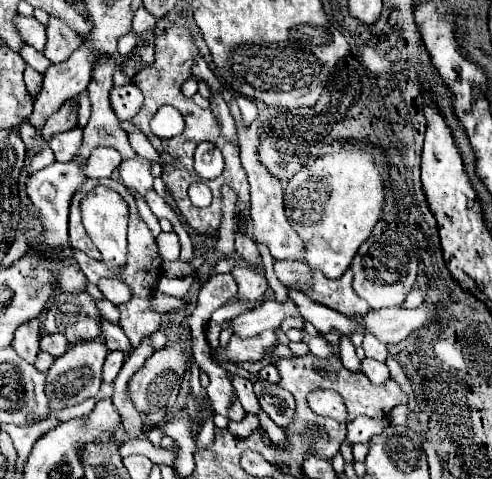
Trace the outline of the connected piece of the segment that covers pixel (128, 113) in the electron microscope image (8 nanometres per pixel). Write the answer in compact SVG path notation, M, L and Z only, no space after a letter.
M130 83L124 87L114 87L110 93L110 103L120 121L130 121L142 109L144 99L140 89L136 89L136 85Z

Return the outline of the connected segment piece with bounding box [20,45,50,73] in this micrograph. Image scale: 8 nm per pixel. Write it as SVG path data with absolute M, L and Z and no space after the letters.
M28 45L20 51L20 55L22 55L22 59L24 59L30 67L34 67L38 73L46 73L46 69L50 67L50 61L48 61L40 51L36 51L36 49L28 47Z

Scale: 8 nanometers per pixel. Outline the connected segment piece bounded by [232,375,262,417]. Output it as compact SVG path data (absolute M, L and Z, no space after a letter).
M232 375L232 383L234 383L234 387L236 387L236 393L238 393L238 399L240 399L244 411L258 417L258 415L262 413L262 407L260 407L260 403L258 403L256 395L254 395L252 383L250 383L248 379L238 377L238 375Z

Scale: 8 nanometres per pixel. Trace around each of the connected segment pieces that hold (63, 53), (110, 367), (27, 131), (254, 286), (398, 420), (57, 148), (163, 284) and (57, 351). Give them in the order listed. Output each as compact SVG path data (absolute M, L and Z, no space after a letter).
M50 17L50 23L46 25L46 35L48 35L48 43L44 47L44 55L52 61L52 63L62 63L70 57L70 53L74 49L78 49L82 45L82 37L68 27L68 23Z
M122 351L108 353L108 357L104 361L104 383L108 383L108 385L114 383L114 379L118 377L118 373L120 373L120 369L124 365L124 359L126 359L126 355Z
M26 119L26 121L20 125L20 137L22 137L22 141L26 143L26 149L30 149L30 147L32 147L34 135L36 135L36 127Z
M236 265L230 275L234 275L238 283L238 299L244 301L258 301L266 293L268 285L264 273L256 272L248 267Z
M407 404L396 406L390 413L391 424L393 425L404 425L409 414Z
M78 125L74 129L58 133L50 139L50 147L56 155L56 161L62 161L62 163L74 161L80 145L82 145L82 127L78 127Z
M161 273L157 284L157 290L170 296L182 298L188 292L188 288L193 281L194 277L192 276L184 279L171 279Z
M60 333L44 335L44 337L40 339L40 349L42 349L42 351L48 351L52 357L60 357L68 347L70 347L68 339L66 339L64 335L60 335Z

